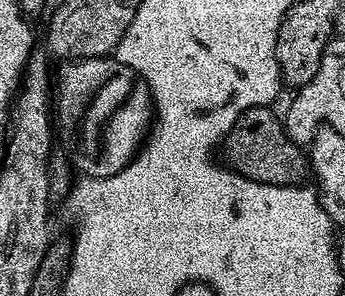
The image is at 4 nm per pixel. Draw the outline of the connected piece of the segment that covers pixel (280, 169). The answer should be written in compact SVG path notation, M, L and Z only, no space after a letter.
M255 105L252 109L245 110L222 142L222 160L234 173L266 185L302 185L305 178L295 173L300 150L287 136L284 122L280 118L278 121L271 111L266 105Z

